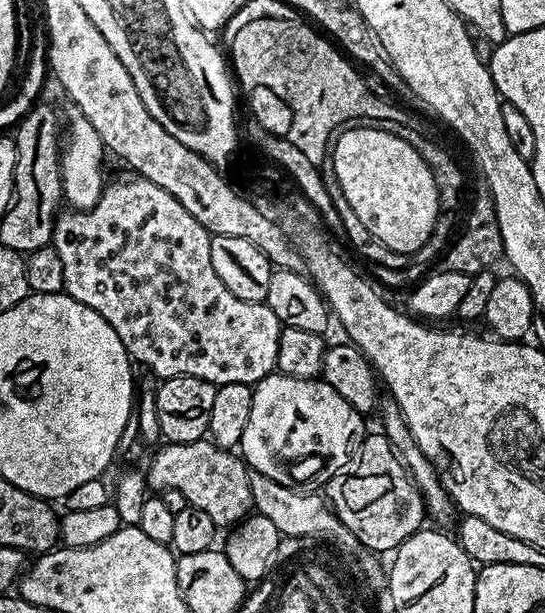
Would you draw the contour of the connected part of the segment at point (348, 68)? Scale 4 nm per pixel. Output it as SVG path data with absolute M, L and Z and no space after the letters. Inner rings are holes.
M276 16L272 21L248 24L239 33L238 40L235 41L235 54L229 58L238 87L244 90L268 87L273 93L279 94L295 115L292 122L295 132L311 132L311 124L319 124L319 128L327 132L327 128L339 130L356 122L381 122L382 127L388 130L398 129L398 110L389 101L382 100L379 96L371 96L370 86L359 77L360 69L322 31L316 30L302 19L299 20L283 20Z

